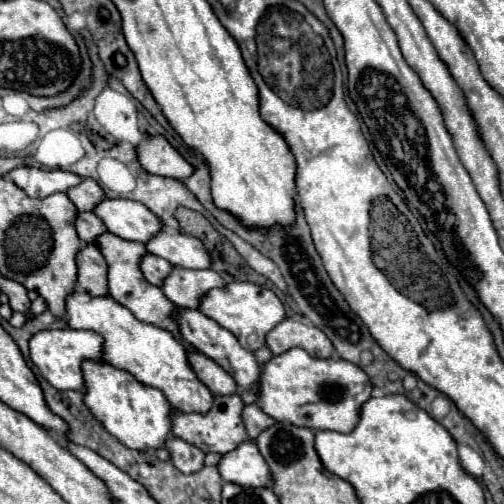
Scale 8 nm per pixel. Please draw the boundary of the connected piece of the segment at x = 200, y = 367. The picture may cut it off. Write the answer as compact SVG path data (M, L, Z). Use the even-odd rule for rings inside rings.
M190 352L188 360L190 360L190 366L196 372L196 376L214 394L220 394L220 396L236 394L236 380L224 368L220 368L212 358L208 358L208 356L200 354L200 352Z

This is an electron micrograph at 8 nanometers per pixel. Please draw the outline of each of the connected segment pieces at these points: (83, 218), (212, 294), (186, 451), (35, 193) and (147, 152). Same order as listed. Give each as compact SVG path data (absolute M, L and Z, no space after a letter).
M80 212L80 214L78 214L76 230L78 230L80 238L82 238L86 244L94 244L94 246L96 246L98 236L104 234L104 232L108 232L108 228L106 228L106 224L102 222L102 218L98 218L98 216L92 214L92 212Z
M236 282L228 284L226 288L210 290L200 302L200 312L218 322L228 332L232 332L238 338L238 342L252 352L266 346L266 334L286 318L286 308L280 302L280 298L272 290L250 282Z
M170 438L166 448L170 450L172 464L182 472L182 474L192 474L198 472L204 466L204 452L196 448L194 444L188 444L180 438Z
M26 166L12 170L10 178L32 198L46 198L56 192L68 192L82 182L78 174L68 170L40 170Z
M148 136L138 146L138 160L150 174L174 180L186 180L196 170L164 136Z

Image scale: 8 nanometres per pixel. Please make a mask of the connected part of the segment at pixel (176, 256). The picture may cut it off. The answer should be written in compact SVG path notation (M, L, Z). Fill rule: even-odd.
M160 232L146 244L146 250L180 268L198 270L198 268L210 268L212 264L212 258L204 248L204 244L194 236L180 232L174 234Z

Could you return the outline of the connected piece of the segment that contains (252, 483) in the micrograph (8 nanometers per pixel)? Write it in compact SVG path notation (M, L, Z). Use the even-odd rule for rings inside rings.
M254 442L240 444L236 452L228 452L228 456L222 456L218 470L226 482L246 488L272 488L272 472Z

